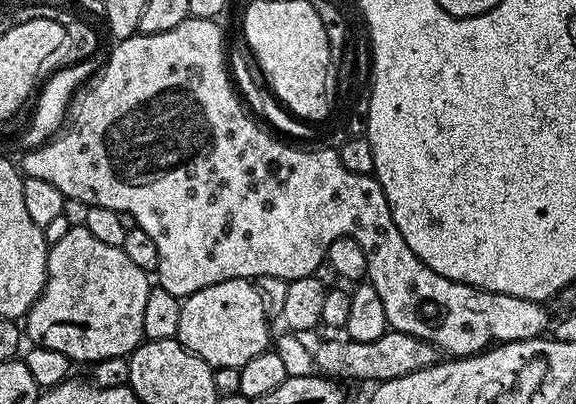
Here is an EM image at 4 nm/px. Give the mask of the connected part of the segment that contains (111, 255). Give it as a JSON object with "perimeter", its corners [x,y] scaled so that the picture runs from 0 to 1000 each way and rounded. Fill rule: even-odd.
{"perimeter":[[[123,562],[104,599],[85,606],[80,629],[80,696],[69,738],[49,765],[42,785],[42,832],[54,854],[99,866],[125,896],[161,896],[194,886],[224,884],[248,849],[250,755],[264,710],[262,686],[215,619],[172,599],[149,562]]]}

